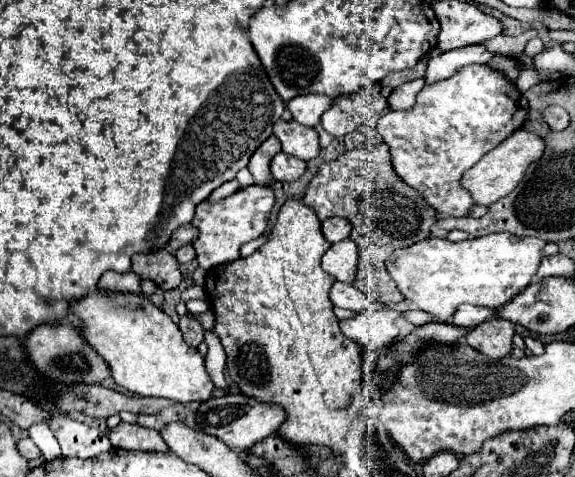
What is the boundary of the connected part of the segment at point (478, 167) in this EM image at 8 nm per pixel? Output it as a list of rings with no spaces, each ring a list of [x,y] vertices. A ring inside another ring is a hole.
[[[517,130],[507,140],[503,140],[503,144],[499,144],[497,148],[487,152],[471,170],[467,170],[461,178],[461,184],[471,192],[473,200],[477,204],[489,206],[515,190],[515,186],[523,180],[531,162],[535,162],[535,160],[539,160],[539,156],[543,156],[543,148],[545,148],[545,140],[541,136],[527,132],[527,130]]]

